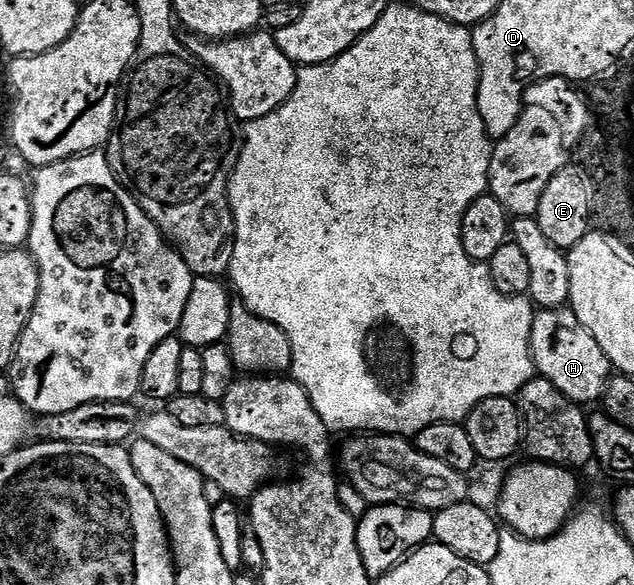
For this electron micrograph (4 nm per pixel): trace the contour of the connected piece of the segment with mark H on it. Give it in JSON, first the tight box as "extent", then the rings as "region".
{"extent":[531,307,613,407],"region":[[[569,307],[539,309],[536,312],[531,332],[531,358],[538,376],[553,383],[561,395],[584,407],[590,406],[590,401],[598,402],[602,398],[613,376],[611,360]]]}

